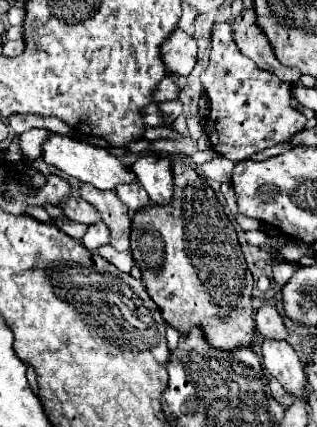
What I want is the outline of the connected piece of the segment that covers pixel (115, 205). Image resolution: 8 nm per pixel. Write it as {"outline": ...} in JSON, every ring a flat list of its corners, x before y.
{"outline":[[105,190,105,192,95,192,95,194,83,192,81,198,99,210,103,222,107,224,111,232,111,246,115,250,129,250,131,218,127,214,127,206,123,206,115,190]]}

